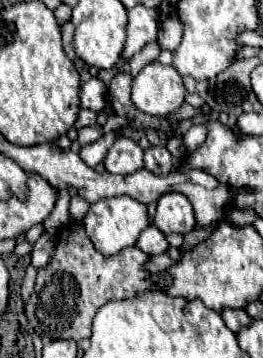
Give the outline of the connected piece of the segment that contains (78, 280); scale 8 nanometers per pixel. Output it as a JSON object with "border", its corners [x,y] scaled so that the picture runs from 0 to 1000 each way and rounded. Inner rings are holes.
{"border":[[[266,626],[213,665],[213,698],[190,743],[144,754],[129,821],[99,849],[99,883],[137,933],[183,950],[319,950],[342,944],[342,911],[365,866],[418,838],[510,832],[532,816],[624,810],[624,793],[654,793],[654,771],[631,754],[593,760],[601,782],[578,782],[578,760],[548,749],[570,726],[525,687],[479,693],[441,715],[388,715],[327,659],[312,626]]]}

